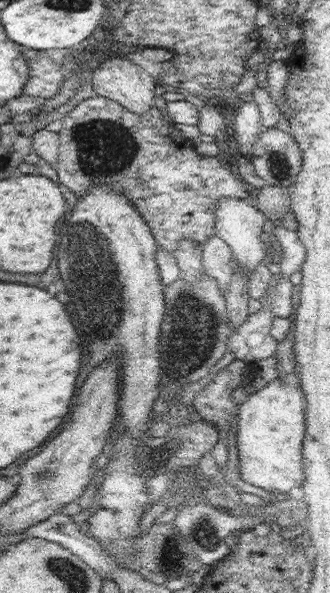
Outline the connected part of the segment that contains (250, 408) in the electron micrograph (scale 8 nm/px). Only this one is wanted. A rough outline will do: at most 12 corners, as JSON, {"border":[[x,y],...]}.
{"border":[[297,371],[239,406],[245,483],[304,481],[307,399]]}

